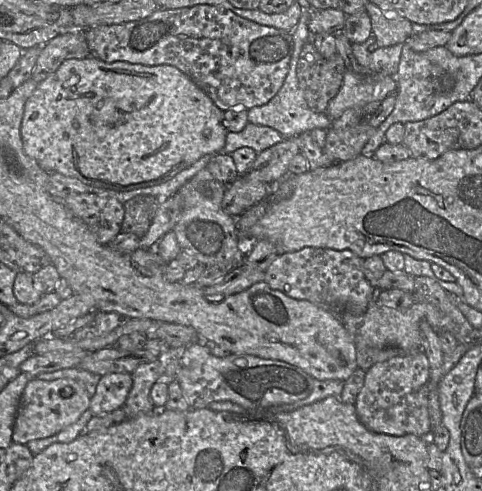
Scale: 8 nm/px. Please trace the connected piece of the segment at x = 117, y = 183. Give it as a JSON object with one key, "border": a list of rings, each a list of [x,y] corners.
{"border":[[[89,56],[83,59],[69,59],[46,79],[38,83],[28,98],[21,123],[21,139],[26,155],[35,159],[46,172],[58,172],[64,176],[75,177],[82,182],[100,188],[117,191],[130,191],[164,183],[182,170],[192,166],[205,155],[223,152],[228,130],[223,125],[224,111],[217,107],[212,99],[200,89],[186,74],[175,66],[162,64],[148,66],[124,61],[107,63]]]}

